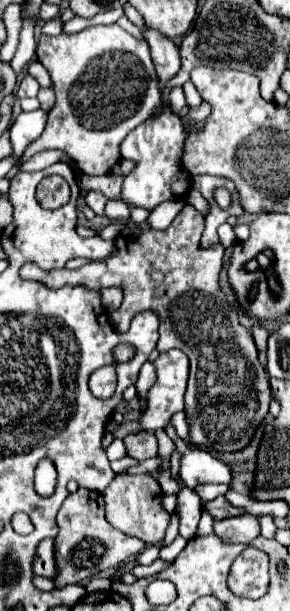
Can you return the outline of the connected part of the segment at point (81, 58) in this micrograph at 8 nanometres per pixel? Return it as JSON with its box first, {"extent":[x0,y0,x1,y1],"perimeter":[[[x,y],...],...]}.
{"extent":[21,26,161,174],"perimeter":[[[89,26],[77,34],[41,36],[37,46],[37,60],[49,70],[55,90],[55,106],[49,112],[47,128],[39,140],[35,140],[23,154],[21,162],[27,162],[33,154],[49,148],[65,150],[77,168],[85,174],[107,174],[119,162],[119,144],[123,138],[151,118],[161,106],[161,90],[155,74],[155,66],[149,56],[149,44],[125,32],[121,26]]]}

